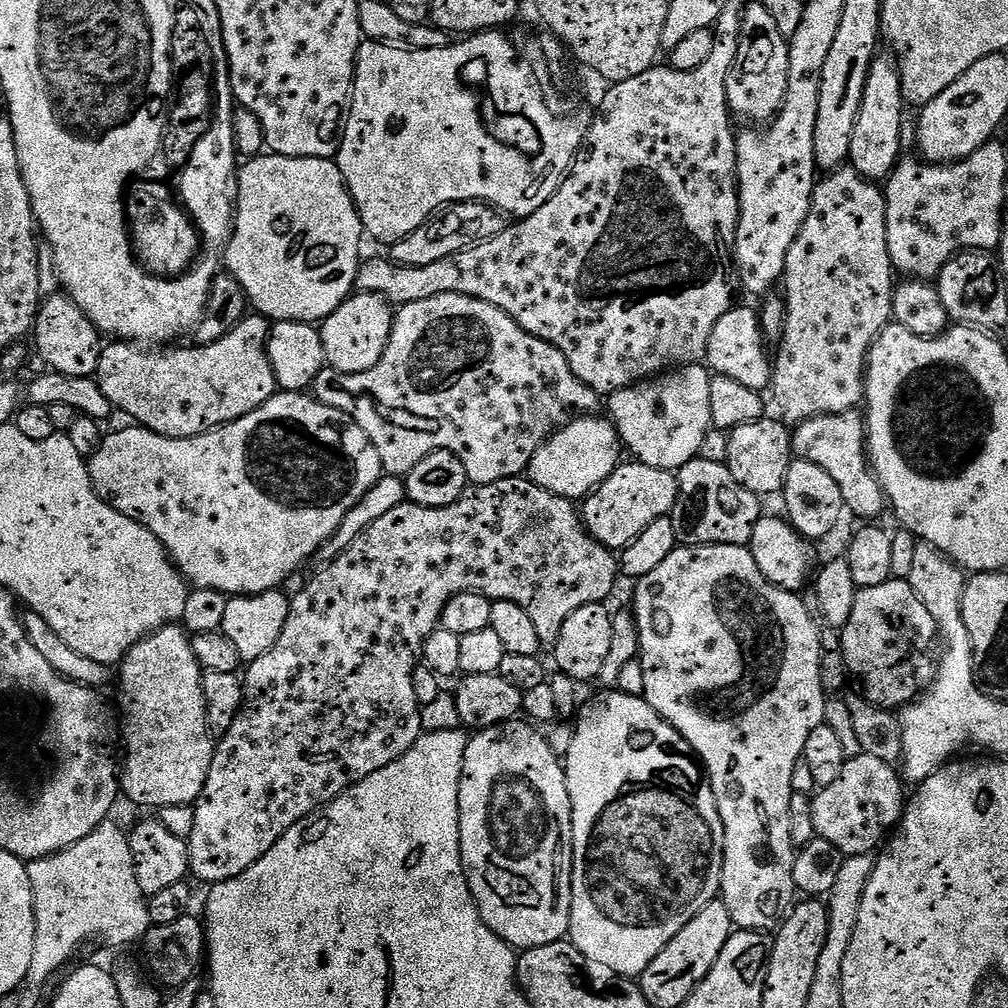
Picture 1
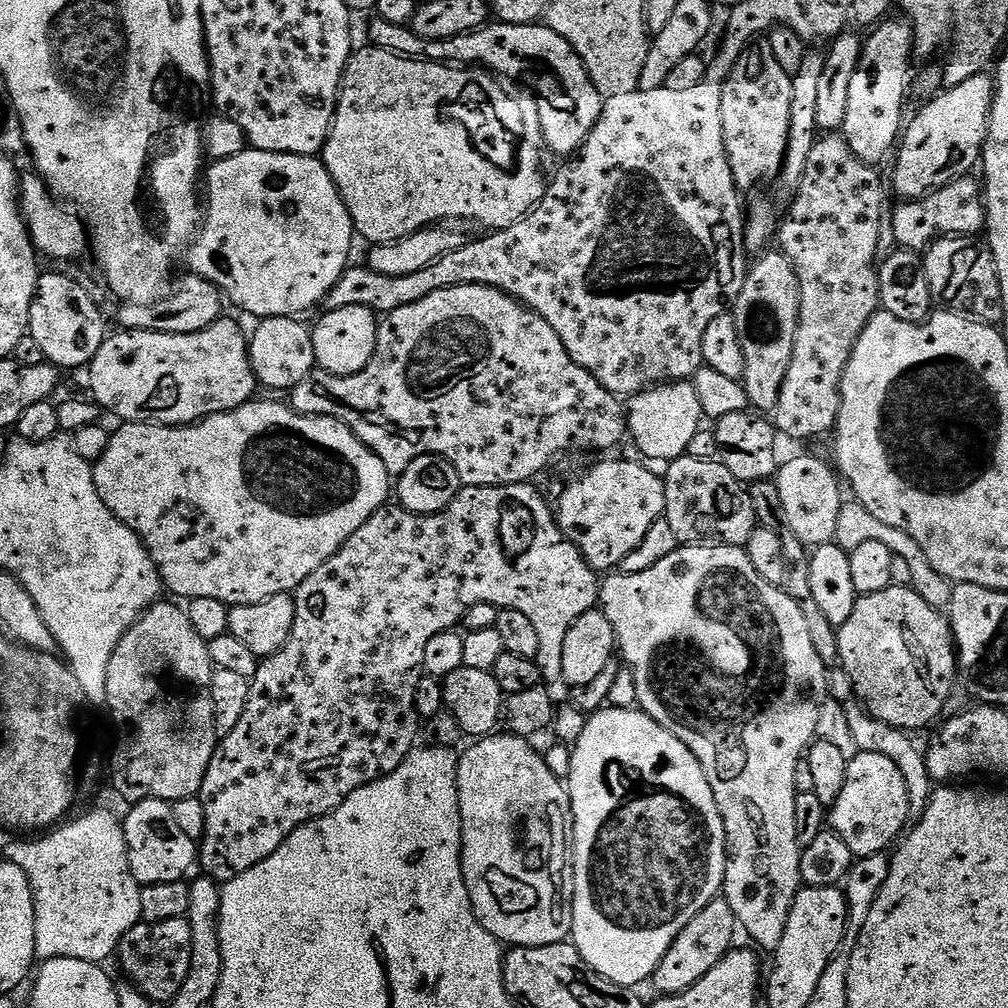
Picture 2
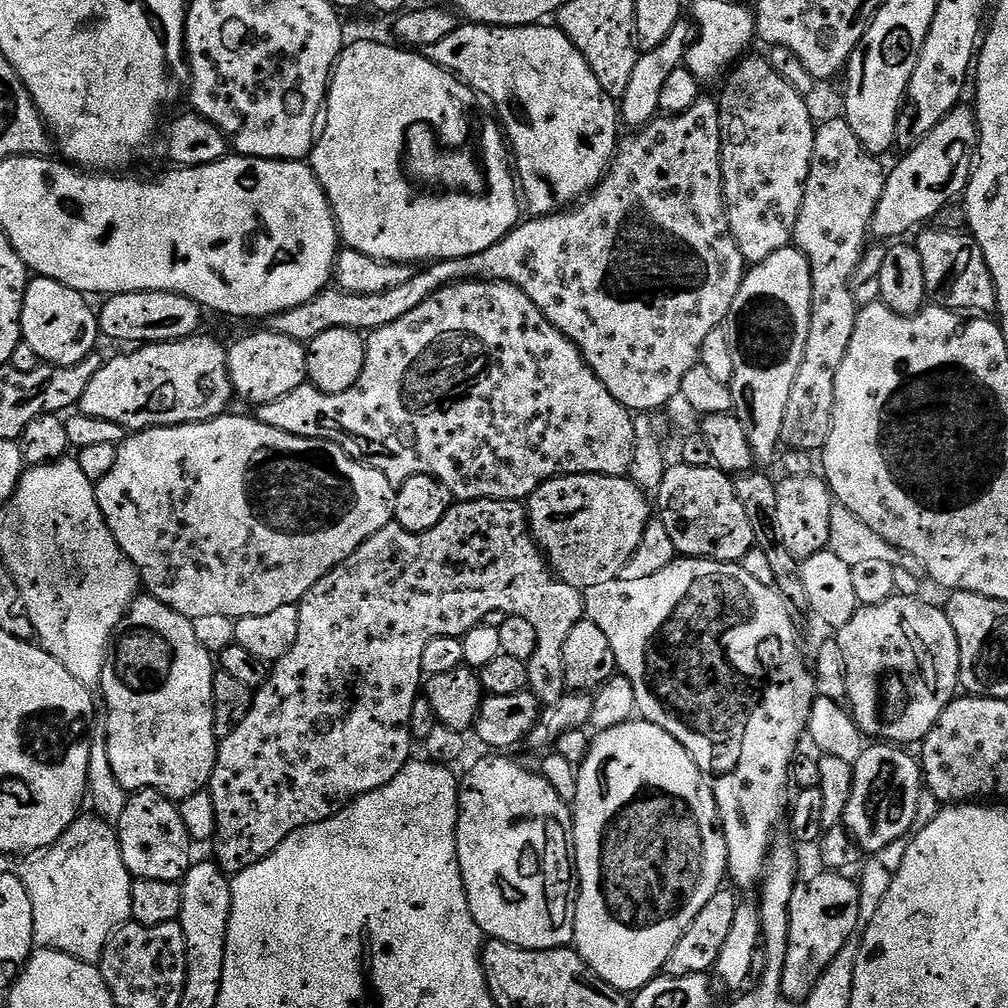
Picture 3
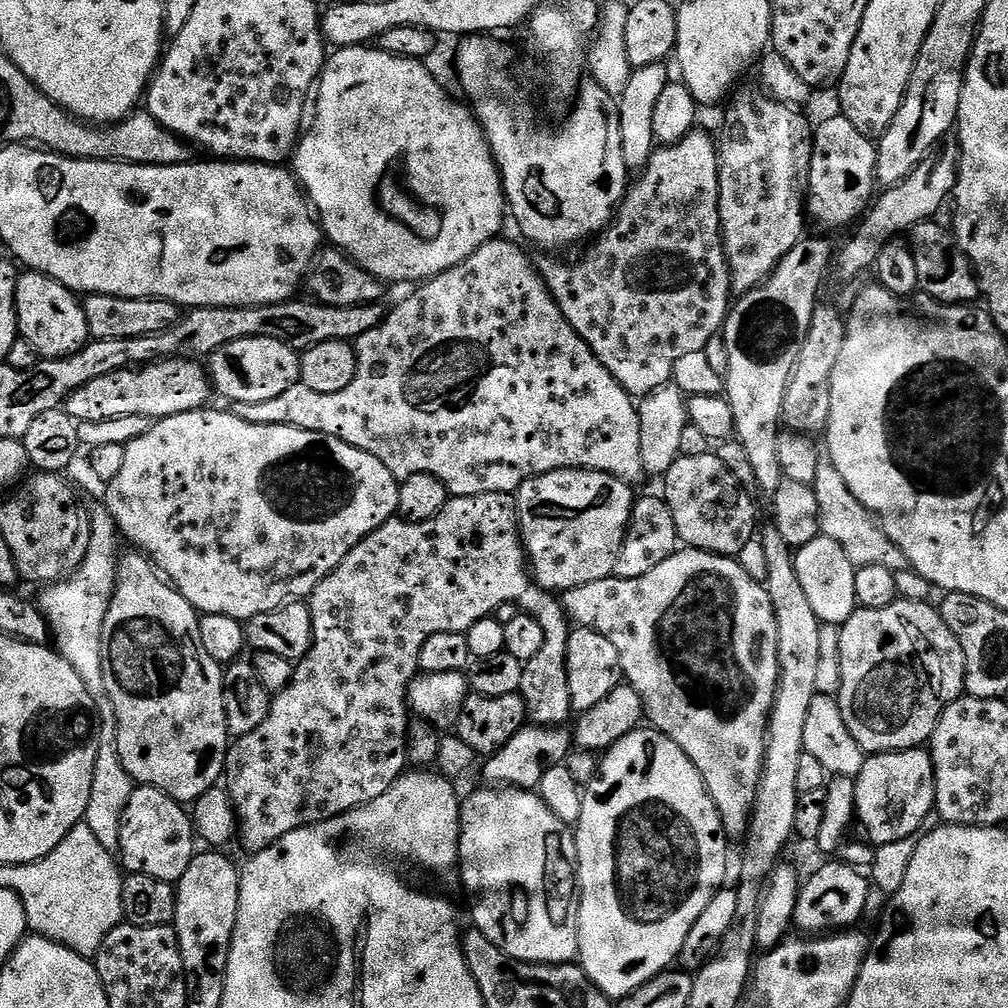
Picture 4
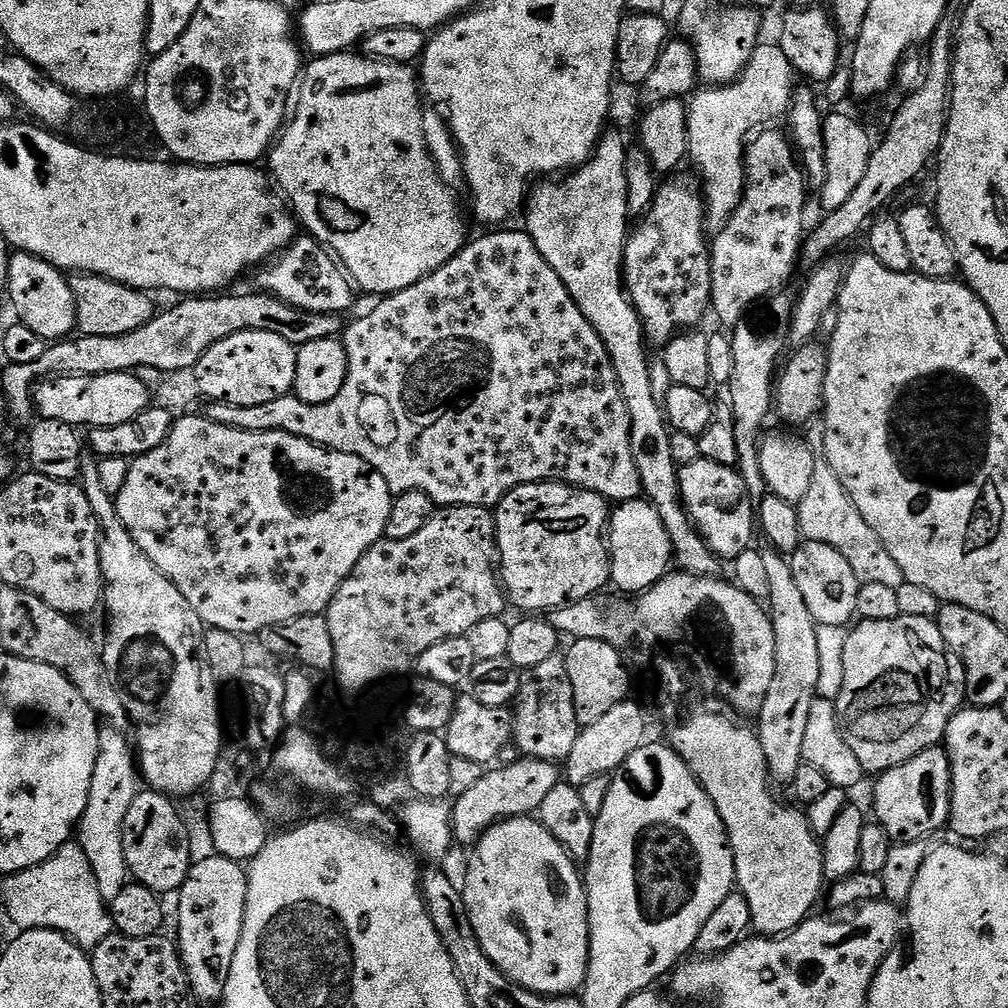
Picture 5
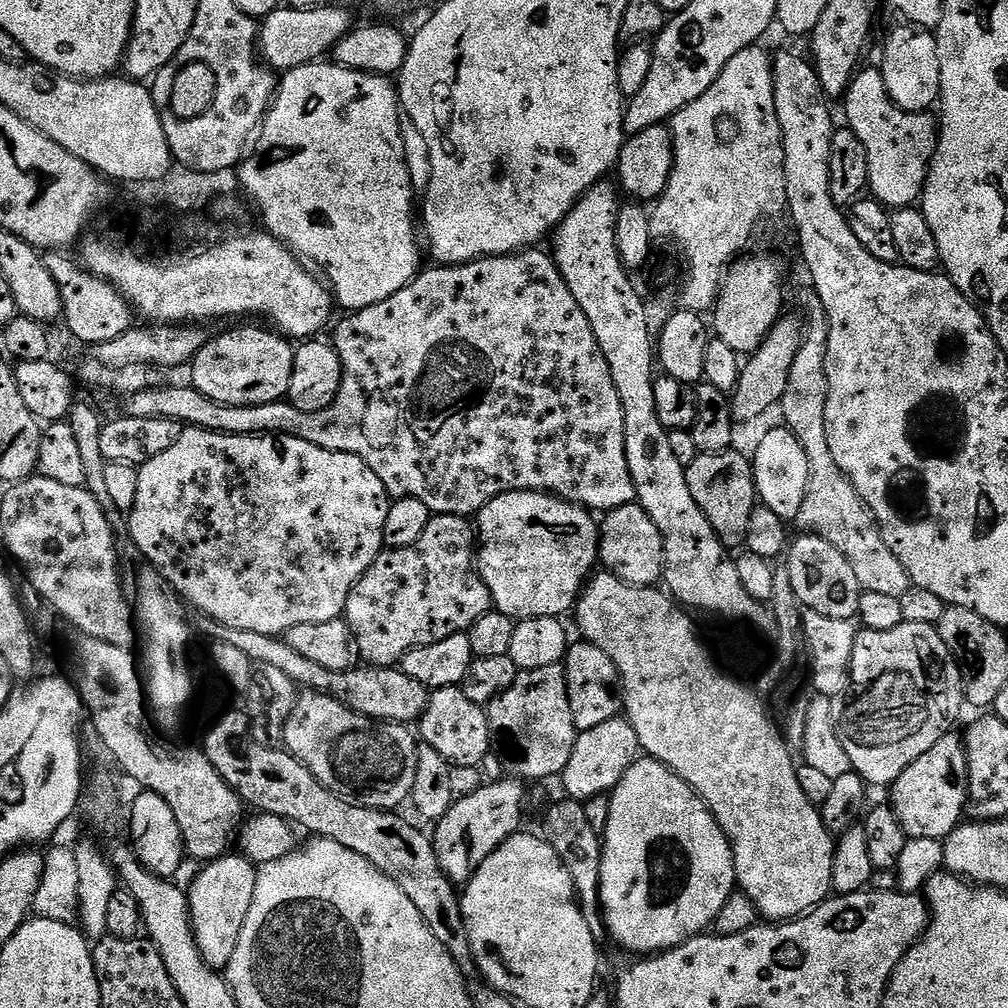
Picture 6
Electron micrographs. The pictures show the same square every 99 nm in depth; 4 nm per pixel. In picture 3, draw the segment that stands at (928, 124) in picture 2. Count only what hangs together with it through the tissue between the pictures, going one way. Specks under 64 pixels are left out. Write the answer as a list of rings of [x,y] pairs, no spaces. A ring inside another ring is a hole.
[[[957,106],[953,112],[950,114],[946,114],[946,118],[942,118],[942,122],[938,122],[938,126],[934,126],[934,130],[930,130],[930,134],[926,134],[926,138],[922,143],[918,146],[914,146],[913,148],[907,149],[903,153],[904,156],[901,158],[900,161],[896,164],[896,169],[889,171],[887,173],[885,182],[884,182],[884,189],[882,190],[882,198],[878,202],[878,210],[874,210],[874,218],[872,219],[872,227],[870,229],[871,235],[873,237],[876,236],[880,240],[888,240],[887,242],[895,241],[897,238],[904,238],[908,231],[911,228],[919,229],[921,226],[919,224],[924,224],[927,220],[932,220],[935,218],[936,215],[939,214],[940,211],[943,210],[944,207],[947,206],[948,203],[951,202],[952,199],[959,197],[961,193],[963,193],[964,189],[968,186],[968,179],[972,176],[972,169],[974,167],[974,161],[977,159],[978,156],[978,145],[980,142],[980,134],[976,130],[976,113],[973,111],[971,107],[964,108],[965,106]]]

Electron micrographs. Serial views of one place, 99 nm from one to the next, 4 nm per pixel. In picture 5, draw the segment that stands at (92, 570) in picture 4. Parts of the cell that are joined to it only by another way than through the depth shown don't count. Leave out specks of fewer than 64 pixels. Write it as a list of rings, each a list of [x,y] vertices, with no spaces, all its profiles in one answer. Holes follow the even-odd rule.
[[[110,724],[100,729],[98,759],[91,779],[90,798],[78,825],[78,843],[94,870],[99,893],[106,902],[116,898],[130,878],[125,864],[125,851],[122,849],[122,830],[126,813],[138,791],[138,768],[135,757],[126,754],[126,740],[122,732],[121,727]]]

